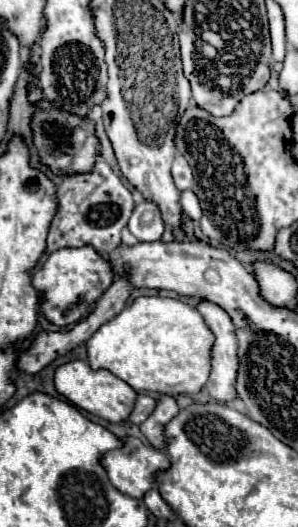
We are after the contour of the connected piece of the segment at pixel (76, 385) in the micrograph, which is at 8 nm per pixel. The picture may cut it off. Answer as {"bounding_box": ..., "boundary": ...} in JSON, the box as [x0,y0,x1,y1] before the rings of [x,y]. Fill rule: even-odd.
{"bounding_box":[55,360,137,424],"boundary":[[[73,360],[73,362],[59,366],[55,372],[55,388],[59,394],[63,394],[77,408],[87,410],[111,424],[127,422],[127,418],[133,410],[133,404],[137,400],[137,392],[127,382],[123,382],[115,374],[111,374],[109,370],[95,370],[93,372],[89,368],[89,364],[83,360]]]}

